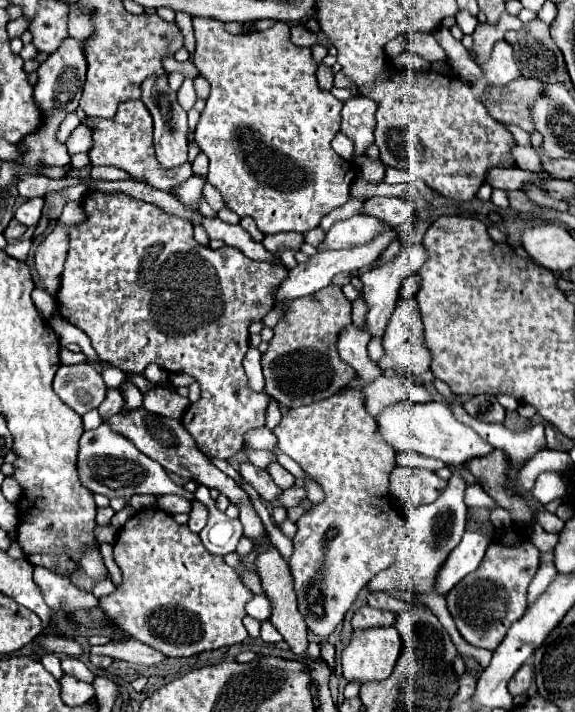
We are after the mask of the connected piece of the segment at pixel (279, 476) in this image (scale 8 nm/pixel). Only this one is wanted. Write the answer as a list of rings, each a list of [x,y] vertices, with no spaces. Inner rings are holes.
[[[280,463],[268,465],[268,475],[274,479],[274,483],[276,483],[280,489],[290,489],[292,483],[294,483],[294,475],[290,475]]]

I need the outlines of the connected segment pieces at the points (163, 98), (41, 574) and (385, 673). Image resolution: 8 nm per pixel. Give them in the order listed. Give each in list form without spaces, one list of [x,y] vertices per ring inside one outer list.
[[[158,77],[156,81],[144,81],[144,93],[142,101],[148,107],[152,119],[154,119],[154,147],[156,147],[156,159],[164,169],[172,169],[176,165],[182,165],[188,161],[188,123],[186,123],[186,111],[176,101],[176,91],[168,87],[168,77]]]
[[[34,566],[33,578],[40,587],[44,601],[50,609],[56,611],[76,611],[76,609],[90,609],[98,605],[98,599],[92,593],[80,591],[74,583],[70,583],[68,577],[62,577],[60,573],[48,571],[46,567]]]
[[[380,627],[380,629],[356,629],[350,645],[342,651],[342,677],[346,683],[358,681],[360,685],[370,681],[384,681],[390,677],[396,659],[400,657],[402,637],[396,627]]]

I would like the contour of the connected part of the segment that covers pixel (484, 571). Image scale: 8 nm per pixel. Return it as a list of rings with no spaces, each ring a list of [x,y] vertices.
[[[520,541],[514,547],[492,543],[480,567],[466,575],[448,595],[448,611],[460,631],[460,635],[474,647],[496,649],[504,639],[508,627],[518,621],[528,607],[528,585],[532,583],[540,565],[538,549],[528,541]]]

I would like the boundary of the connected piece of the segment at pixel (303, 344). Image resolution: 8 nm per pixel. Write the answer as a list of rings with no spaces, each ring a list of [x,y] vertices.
[[[328,285],[328,289],[320,289],[320,293],[312,293],[312,297],[300,297],[300,301],[292,301],[292,305],[284,305],[286,317],[274,327],[274,337],[270,341],[268,351],[262,355],[262,371],[266,379],[266,393],[276,399],[280,405],[288,409],[296,409],[302,405],[308,405],[312,401],[322,401],[326,397],[336,395],[344,385],[348,385],[354,379],[354,369],[340,361],[338,355],[338,337],[346,325],[350,325],[350,313],[352,303],[342,295],[342,289],[336,285]]]

